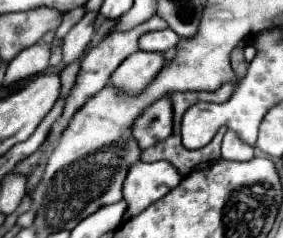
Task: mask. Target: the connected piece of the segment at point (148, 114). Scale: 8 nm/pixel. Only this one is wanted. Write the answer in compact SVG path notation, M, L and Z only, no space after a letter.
M159 98L151 106L143 110L143 114L133 122L133 138L137 140L139 148L145 150L167 136L171 136L171 120L173 120L173 108L169 98Z

